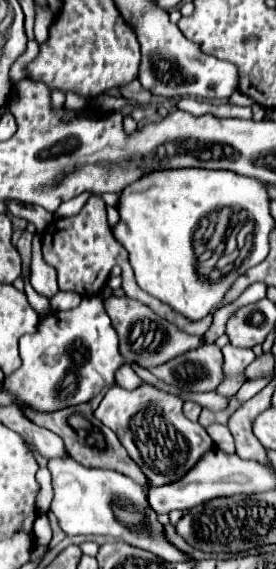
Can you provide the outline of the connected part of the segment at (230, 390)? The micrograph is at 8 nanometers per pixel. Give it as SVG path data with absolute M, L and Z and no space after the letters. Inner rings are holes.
M232 344L224 346L222 354L224 354L224 362L222 362L224 380L222 380L222 384L218 386L216 392L228 398L228 396L234 396L240 390L240 386L246 382L246 376L244 376L246 364L252 364L256 356L254 356L252 350L236 348Z

